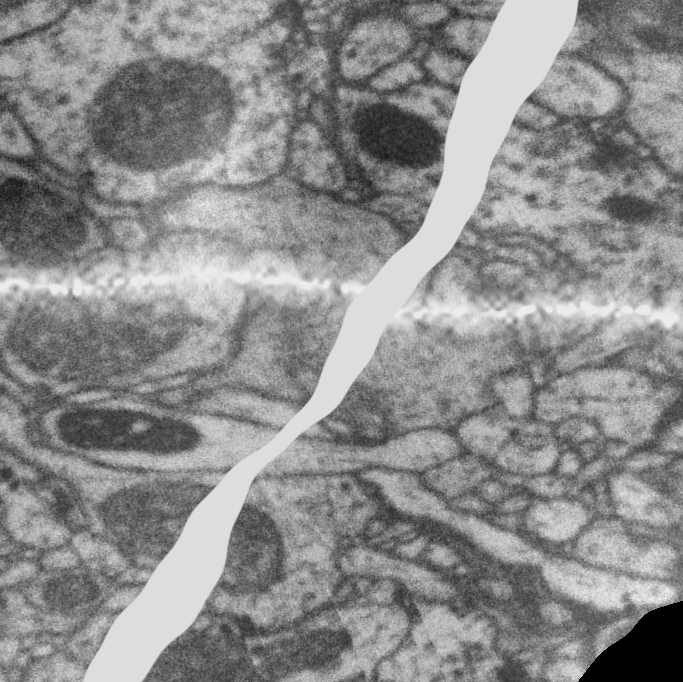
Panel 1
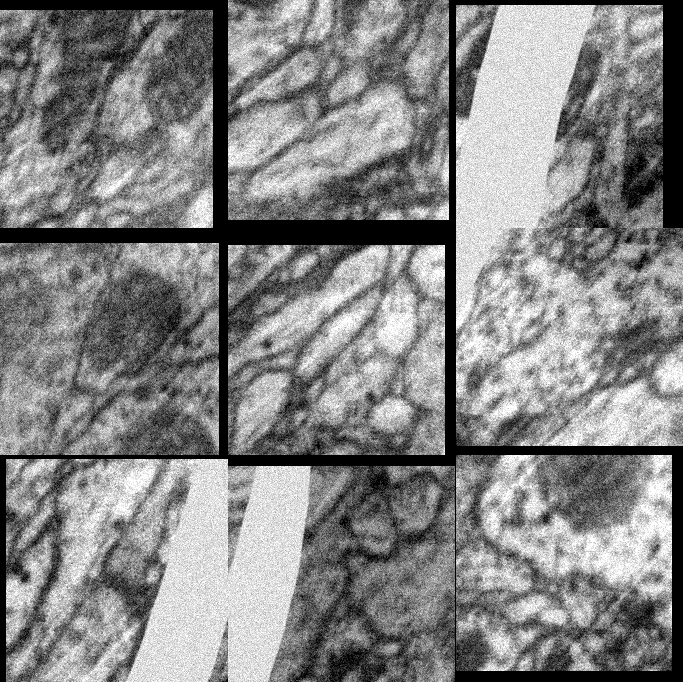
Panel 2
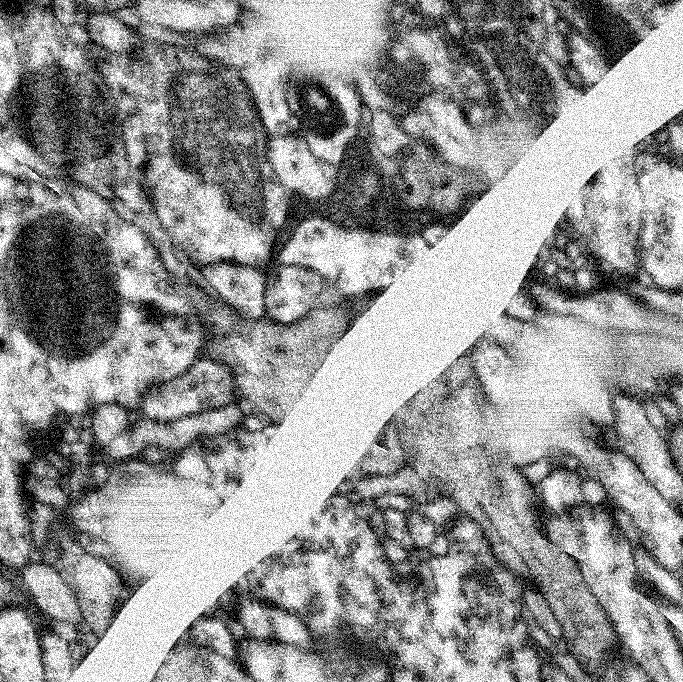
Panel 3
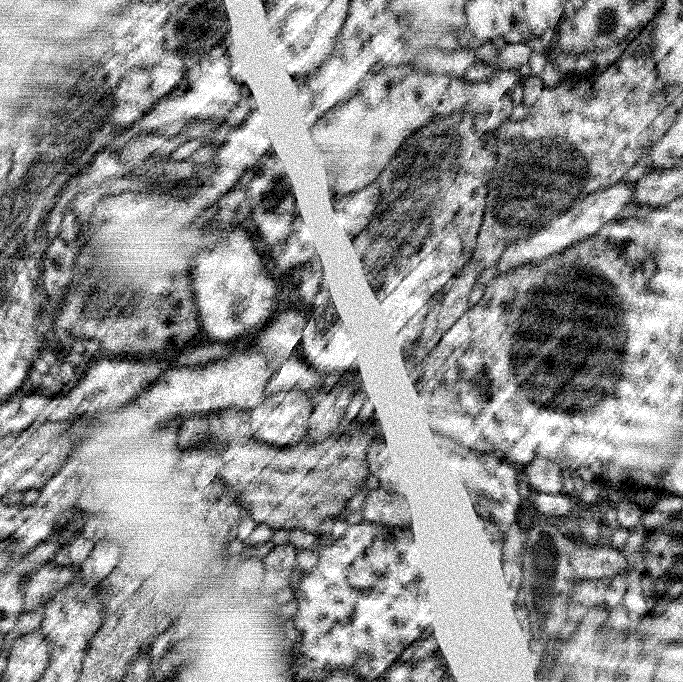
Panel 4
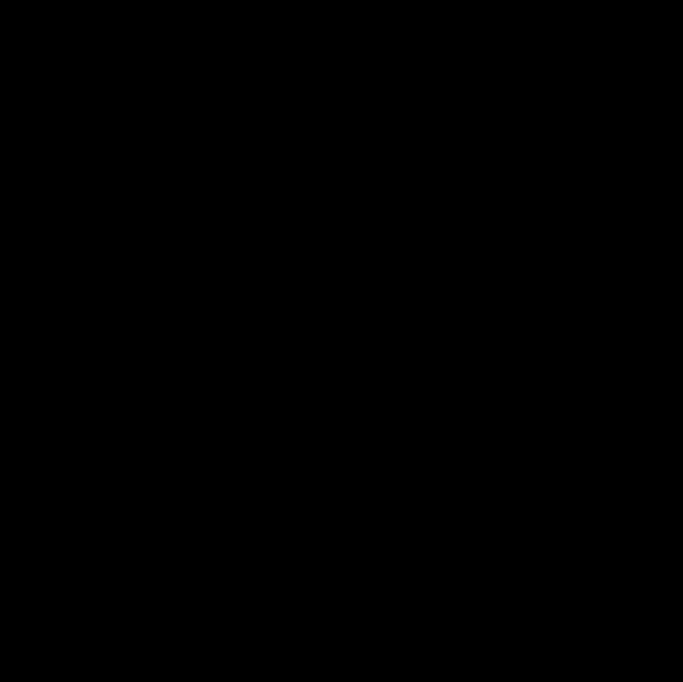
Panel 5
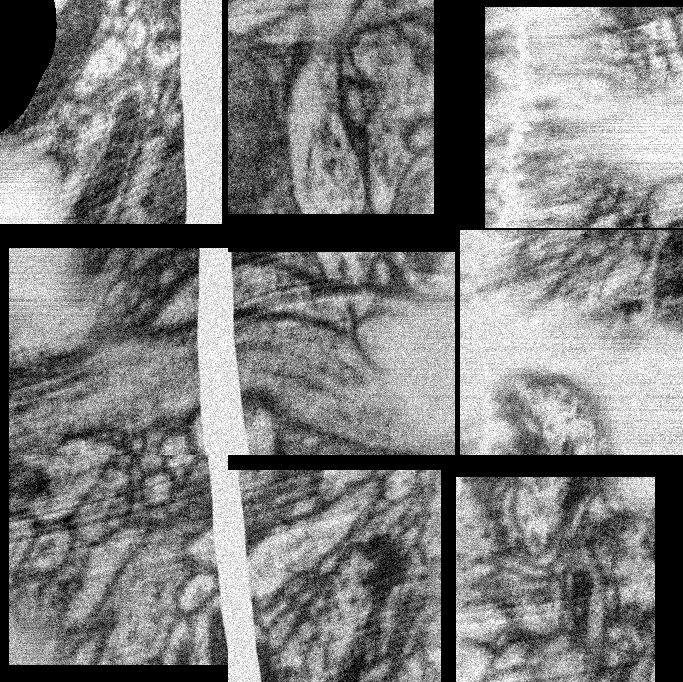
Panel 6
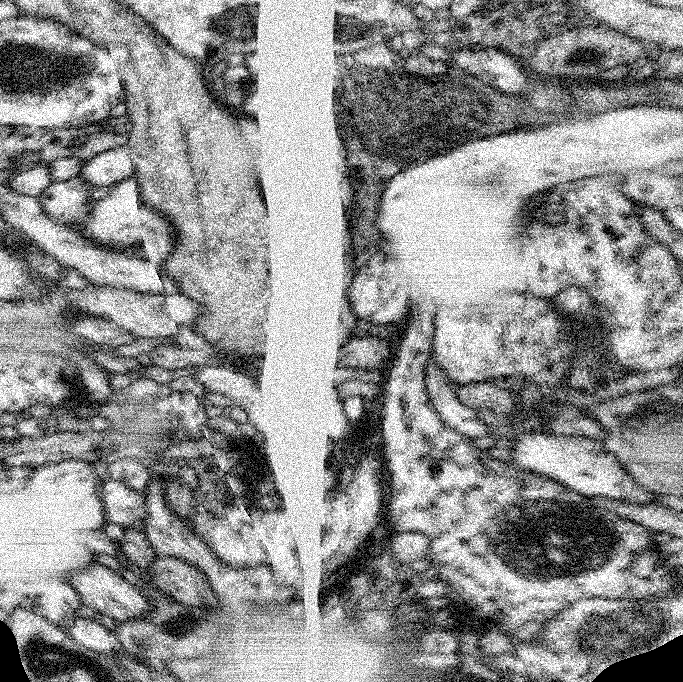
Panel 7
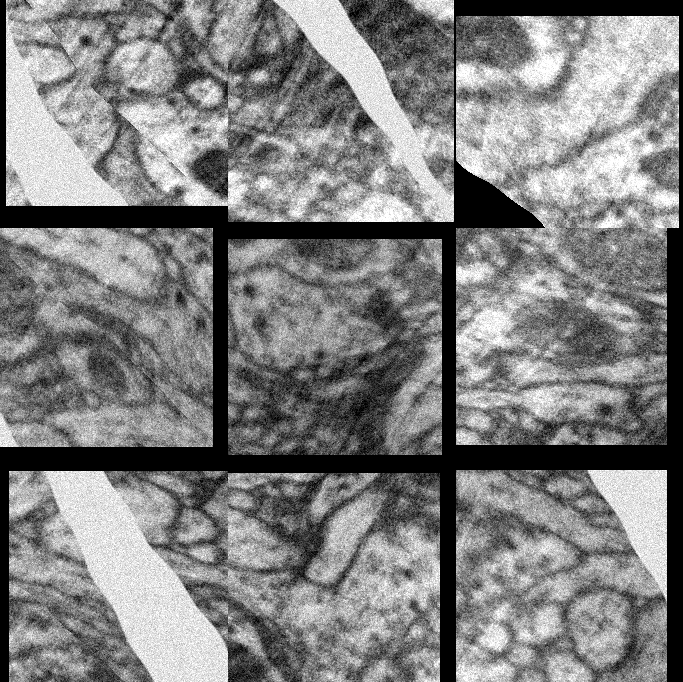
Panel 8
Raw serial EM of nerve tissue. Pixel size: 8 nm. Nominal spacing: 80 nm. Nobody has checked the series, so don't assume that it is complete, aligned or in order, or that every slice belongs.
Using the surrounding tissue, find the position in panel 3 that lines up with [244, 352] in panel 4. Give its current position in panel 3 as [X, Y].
[349, 245]

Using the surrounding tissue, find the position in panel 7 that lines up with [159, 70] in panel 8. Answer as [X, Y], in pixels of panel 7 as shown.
[393, 284]

